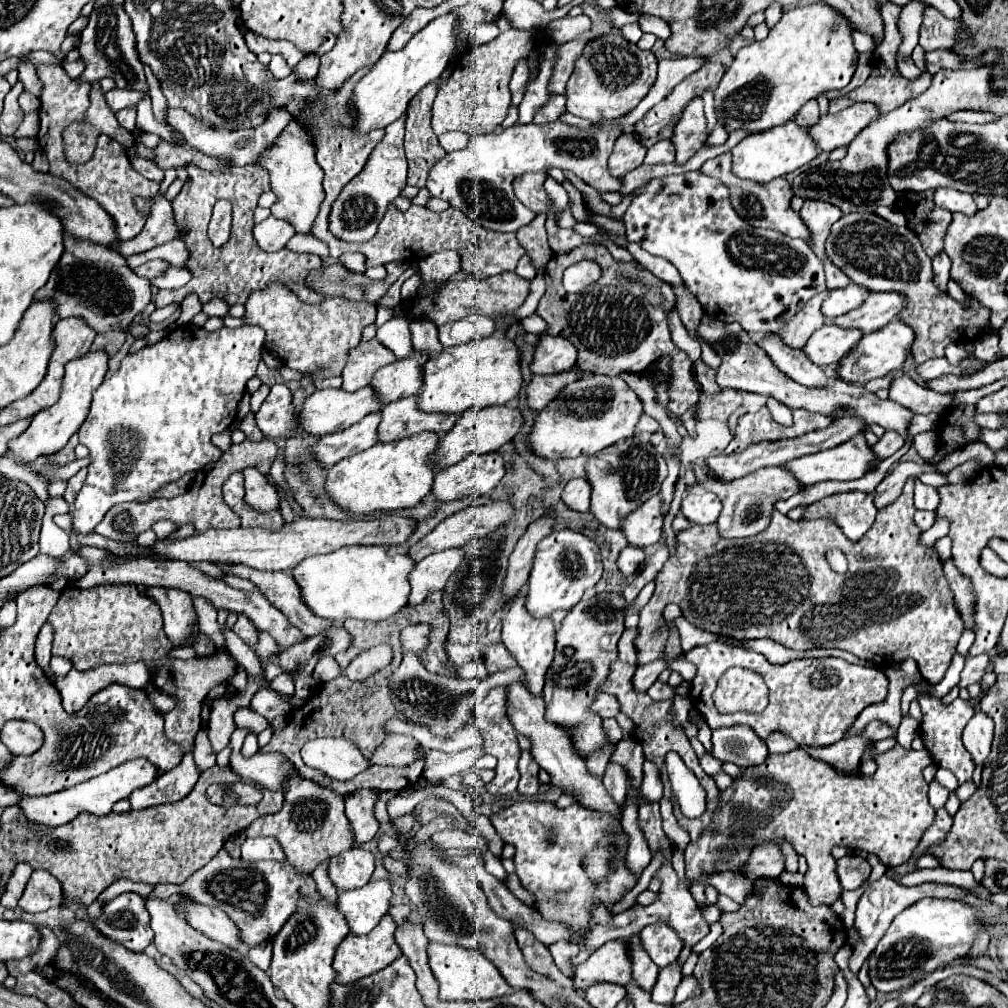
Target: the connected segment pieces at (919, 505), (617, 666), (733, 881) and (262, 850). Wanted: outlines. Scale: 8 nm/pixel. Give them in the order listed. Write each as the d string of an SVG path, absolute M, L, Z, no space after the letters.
M915 478L914 488L914 505L916 509L926 509L926 511L936 511L940 503L940 493L934 487L928 487L924 483L920 483L918 478Z
M614 661L614 663L610 665L610 671L608 671L606 681L602 683L602 687L598 687L598 693L614 695L616 701L618 701L618 705L620 705L620 711L622 711L624 715L628 715L628 717L636 723L636 727L638 727L636 731L640 733L640 745L644 747L646 759L654 761L654 763L658 765L658 769L660 769L662 783L664 783L664 797L670 797L670 799L672 799L672 785L670 785L670 779L668 779L668 773L666 773L666 765L664 765L664 759L666 759L666 753L668 753L668 751L676 751L676 753L682 757L682 761L686 763L686 767L698 777L702 789L706 791L706 811L704 811L700 817L690 819L690 817L686 817L686 815L680 811L680 805L676 805L676 801L674 801L674 815L676 815L678 823L690 833L690 839L694 841L694 839L698 839L698 835L702 835L702 827L706 827L706 823L710 823L710 815L714 813L714 807L718 805L720 789L716 787L716 783L712 781L712 777L702 771L702 767L700 767L700 763L698 763L698 757L696 757L692 745L688 743L688 737L686 737L684 731L674 723L674 719L672 719L672 715L670 715L674 701L672 701L672 699L654 701L646 691L642 691L642 693L636 691L634 685L632 685L632 675L634 675L634 671L636 671L636 665L628 665L628 663L622 663L622 661Z
M728 873L726 875L710 875L710 879L706 879L710 885L714 885L722 895L728 895L730 899L734 899L736 903L744 903L750 895L750 891L754 891L754 883L742 873L742 875L734 875Z
M254 837L242 843L242 859L246 861L260 861L260 859L274 859L284 861L284 849L274 837Z

